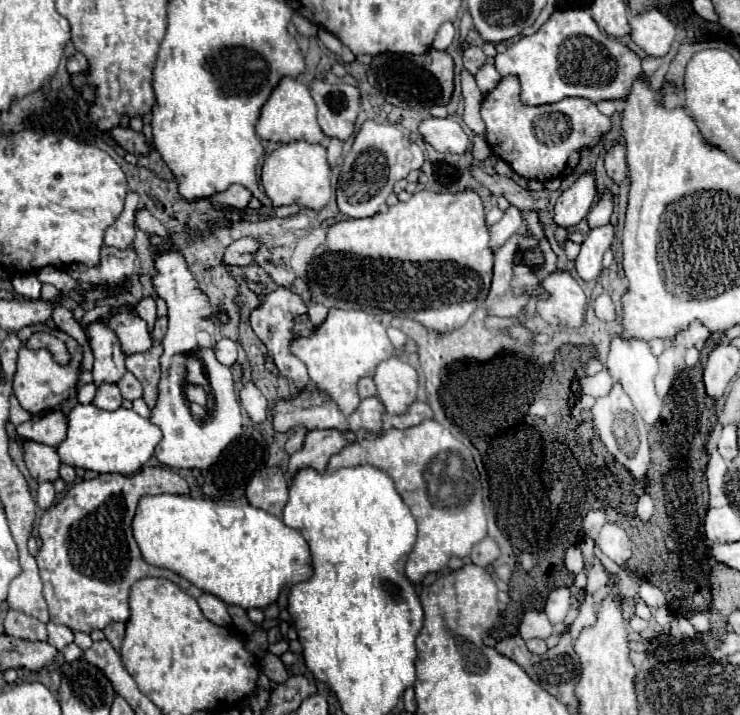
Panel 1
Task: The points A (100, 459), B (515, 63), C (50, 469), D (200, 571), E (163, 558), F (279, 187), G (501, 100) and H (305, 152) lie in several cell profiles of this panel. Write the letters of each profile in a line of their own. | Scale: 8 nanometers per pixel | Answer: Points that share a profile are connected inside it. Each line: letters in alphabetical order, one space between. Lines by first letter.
A
B
C
D E
F H
G

